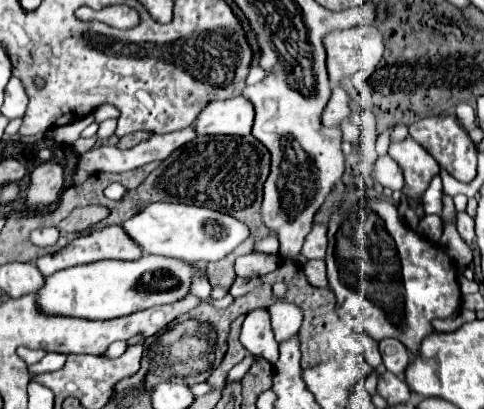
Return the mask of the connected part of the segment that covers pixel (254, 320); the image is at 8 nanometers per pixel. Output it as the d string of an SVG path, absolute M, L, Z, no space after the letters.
M254 309L246 315L244 327L240 333L242 345L252 355L262 355L272 365L278 361L278 343L270 329L270 313L266 309Z

